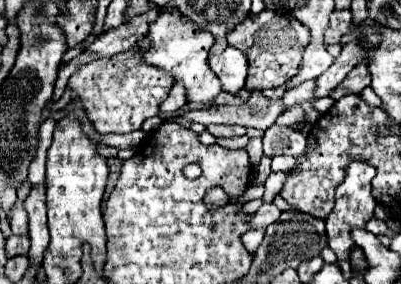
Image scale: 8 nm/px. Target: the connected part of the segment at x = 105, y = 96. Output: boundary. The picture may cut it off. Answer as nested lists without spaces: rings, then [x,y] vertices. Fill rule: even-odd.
[[[139,41],[137,47],[131,51],[83,65],[77,73],[69,77],[69,87],[77,91],[89,121],[101,135],[131,133],[141,129],[145,119],[155,117],[159,113],[159,105],[167,99],[171,91],[171,75],[163,75],[161,69],[151,67],[143,63],[143,59],[139,59],[141,45],[143,43]]]

